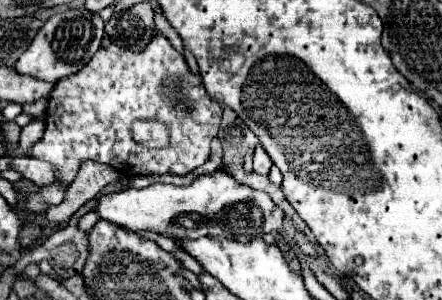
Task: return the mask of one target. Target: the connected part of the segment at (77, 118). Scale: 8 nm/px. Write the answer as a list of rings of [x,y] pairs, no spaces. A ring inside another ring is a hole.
[[[156,34],[154,40],[146,46],[146,50],[130,52],[126,48],[116,46],[110,42],[110,38],[102,38],[100,50],[94,54],[90,64],[86,64],[80,72],[66,76],[56,82],[50,98],[48,98],[48,110],[46,110],[46,132],[38,144],[32,146],[32,156],[42,158],[56,166],[60,180],[54,186],[38,188],[38,192],[28,194],[26,210],[40,214],[48,206],[56,206],[64,200],[66,188],[72,184],[72,180],[78,174],[78,168],[86,160],[102,162],[118,170],[126,176],[144,176],[144,174],[178,174],[186,176],[194,168],[202,166],[210,156],[210,140],[218,134],[222,118],[222,106],[208,98],[206,88],[202,86],[200,76],[192,74],[184,56],[172,48],[172,44],[166,40],[164,34]],[[134,120],[160,120],[170,130],[170,146],[160,150],[148,150],[132,140],[130,126]]]

